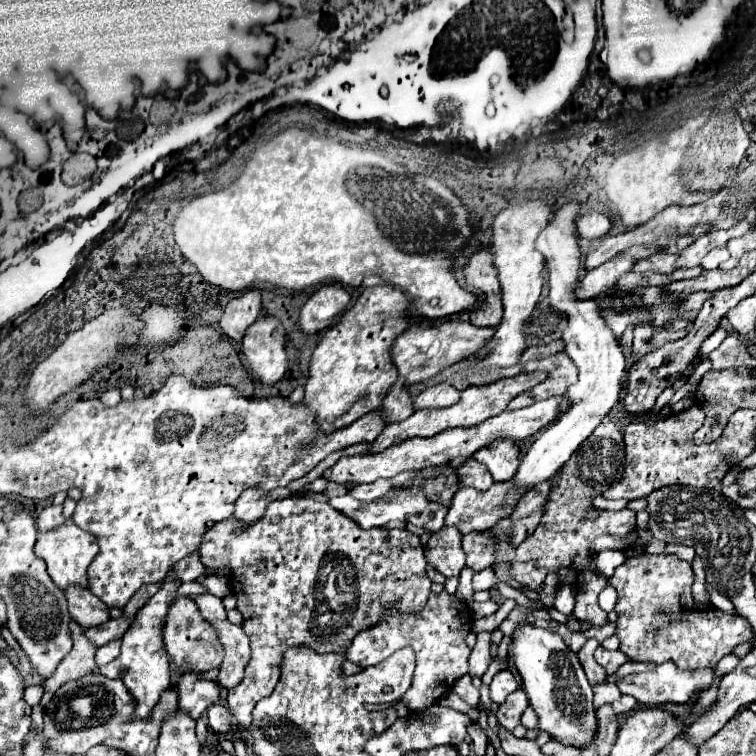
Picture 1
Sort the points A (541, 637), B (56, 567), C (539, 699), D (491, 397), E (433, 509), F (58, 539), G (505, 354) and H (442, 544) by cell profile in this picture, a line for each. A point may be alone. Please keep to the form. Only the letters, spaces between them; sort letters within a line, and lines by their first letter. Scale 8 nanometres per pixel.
A C
B F
D
E
G
H

